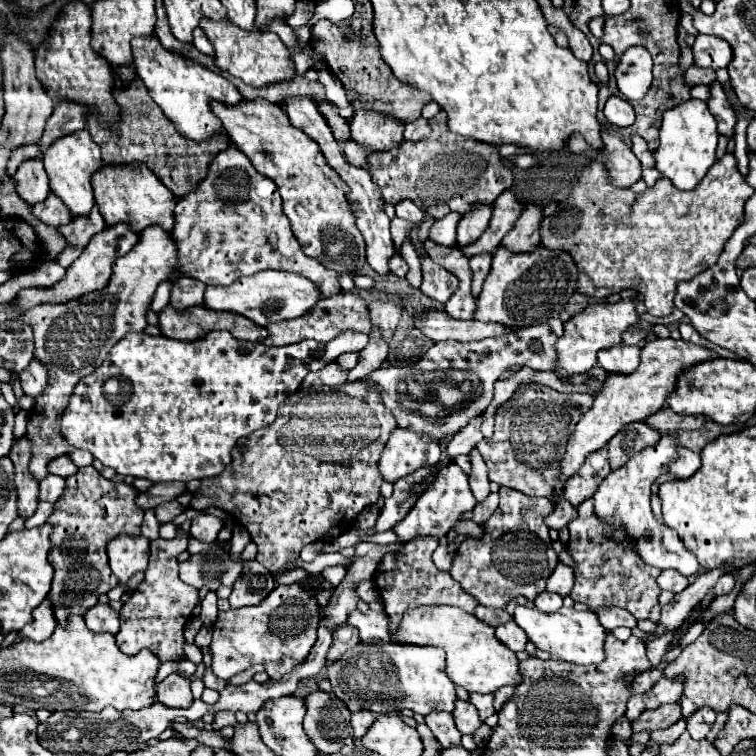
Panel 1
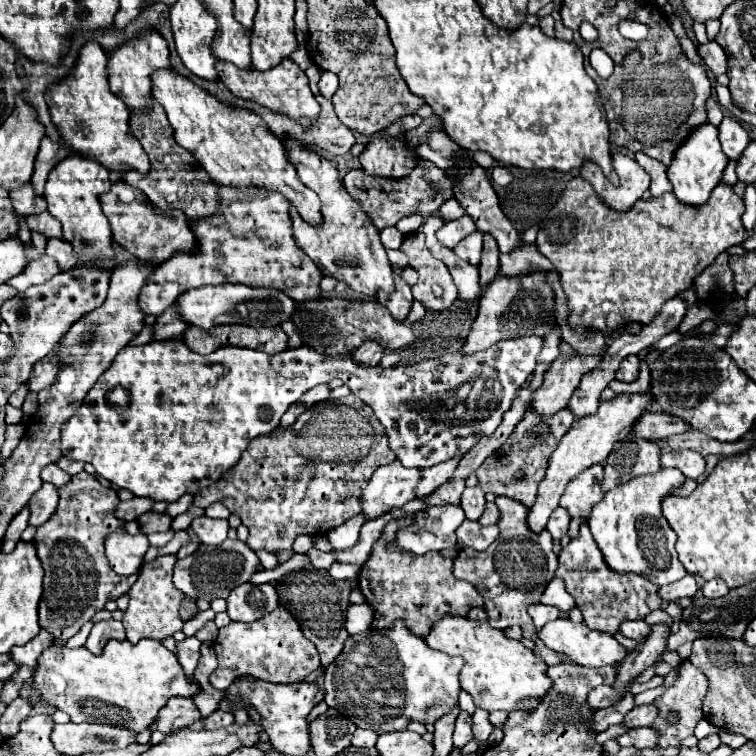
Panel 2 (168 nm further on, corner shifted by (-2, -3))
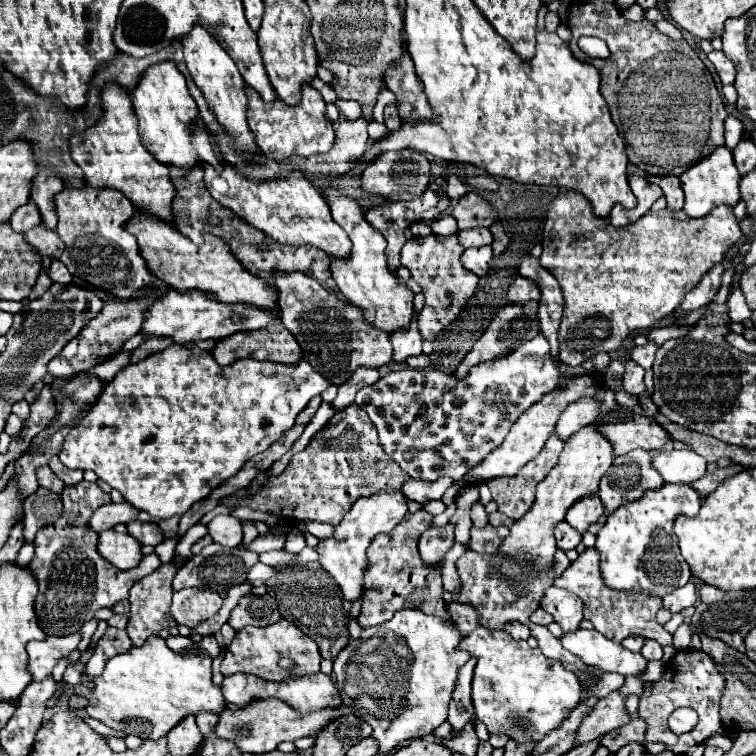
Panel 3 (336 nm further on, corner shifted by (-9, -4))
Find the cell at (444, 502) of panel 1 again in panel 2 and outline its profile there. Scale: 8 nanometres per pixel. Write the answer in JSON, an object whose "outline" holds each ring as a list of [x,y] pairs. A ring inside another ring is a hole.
{"outline":[[[458,505],[428,507],[416,513],[412,527],[402,527],[396,533],[394,545],[416,555],[452,549],[456,545],[456,529],[464,519],[464,509]]]}

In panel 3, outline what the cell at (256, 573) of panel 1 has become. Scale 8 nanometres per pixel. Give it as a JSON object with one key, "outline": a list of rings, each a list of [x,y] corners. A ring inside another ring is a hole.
{"outline":[[[247,594],[239,600],[239,604],[231,610],[231,616],[227,624],[233,630],[241,630],[245,626],[269,626],[281,620],[281,614],[277,610],[277,602],[271,594],[253,596]]]}

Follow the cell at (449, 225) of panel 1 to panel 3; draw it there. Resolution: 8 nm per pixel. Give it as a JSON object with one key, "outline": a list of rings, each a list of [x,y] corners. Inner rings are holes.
{"outline":[[[471,228],[471,230],[459,232],[459,244],[463,248],[479,248],[479,246],[487,246],[491,242],[493,242],[493,236],[491,236],[489,228]]]}

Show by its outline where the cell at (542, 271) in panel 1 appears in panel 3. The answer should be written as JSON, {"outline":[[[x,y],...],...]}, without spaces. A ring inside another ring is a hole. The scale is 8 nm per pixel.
{"outline":[[[529,302],[529,308],[523,306],[505,306],[501,308],[495,318],[491,320],[489,328],[485,330],[485,334],[475,342],[473,350],[463,358],[463,362],[459,364],[459,368],[455,370],[455,376],[461,380],[463,376],[467,376],[471,366],[477,366],[481,362],[487,360],[495,360],[497,356],[507,356],[511,352],[515,352],[515,348],[521,346],[521,342],[527,342],[531,338],[535,338],[539,334],[539,326],[537,326],[537,302]]]}

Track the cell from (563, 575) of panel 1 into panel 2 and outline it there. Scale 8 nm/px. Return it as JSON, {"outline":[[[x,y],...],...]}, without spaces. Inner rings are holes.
{"outline":[[[554,577],[546,589],[544,589],[544,595],[542,595],[542,603],[544,605],[554,605],[558,607],[562,613],[568,613],[570,609],[574,609],[574,597],[566,591],[564,587],[564,581]]]}

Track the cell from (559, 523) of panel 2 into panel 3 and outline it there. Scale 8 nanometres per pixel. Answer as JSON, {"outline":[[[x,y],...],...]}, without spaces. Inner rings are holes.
{"outline":[[[561,522],[557,524],[555,528],[555,538],[557,538],[557,548],[559,550],[573,550],[579,546],[581,542],[581,534],[575,532],[575,528],[571,528],[567,522]]]}

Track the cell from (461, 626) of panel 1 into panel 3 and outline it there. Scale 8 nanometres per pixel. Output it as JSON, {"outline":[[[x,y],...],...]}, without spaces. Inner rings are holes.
{"outline":[[[479,626],[461,640],[459,648],[467,650],[471,656],[477,658],[471,700],[477,720],[487,726],[489,734],[505,734],[515,742],[541,742],[545,734],[559,728],[563,720],[569,718],[569,712],[583,700],[581,684],[573,672],[567,672],[557,660],[547,658],[539,648],[531,648],[523,640],[513,640],[503,630],[491,632]]]}

